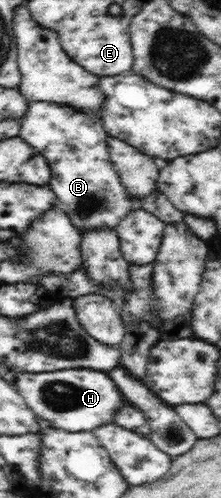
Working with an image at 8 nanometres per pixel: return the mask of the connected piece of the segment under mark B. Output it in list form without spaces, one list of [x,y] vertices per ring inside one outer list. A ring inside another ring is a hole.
[[[35,101],[29,102],[26,113],[23,115],[20,122],[21,128],[19,136],[24,139],[24,141],[28,142],[33,149],[36,149],[38,153],[48,161],[48,164],[50,164],[52,179],[48,181],[47,185],[49,185],[52,190],[54,190],[54,193],[56,193],[56,196],[58,196],[58,200],[62,203],[59,208],[66,213],[69,220],[72,221],[72,224],[80,230],[80,233],[84,233],[89,229],[115,229],[119,224],[119,221],[122,221],[122,218],[126,217],[126,214],[132,209],[132,200],[128,198],[128,192],[126,192],[126,188],[122,185],[122,180],[120,180],[120,176],[118,176],[118,172],[116,172],[116,168],[114,168],[114,164],[112,164],[112,161],[110,160],[109,145],[108,142],[106,142],[109,133],[105,130],[105,127],[102,124],[100,114],[96,114],[96,112],[82,112],[82,110],[74,108],[74,106],[60,104],[60,102]]]

